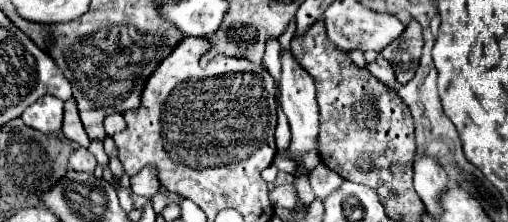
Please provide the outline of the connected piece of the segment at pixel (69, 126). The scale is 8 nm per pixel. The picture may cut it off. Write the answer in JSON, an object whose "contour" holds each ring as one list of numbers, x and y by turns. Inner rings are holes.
{"contour":[[73,99,65,101,65,119,63,119,63,133,67,139,75,141,81,147,89,147,89,137,83,129,83,123,77,113,77,103]]}

